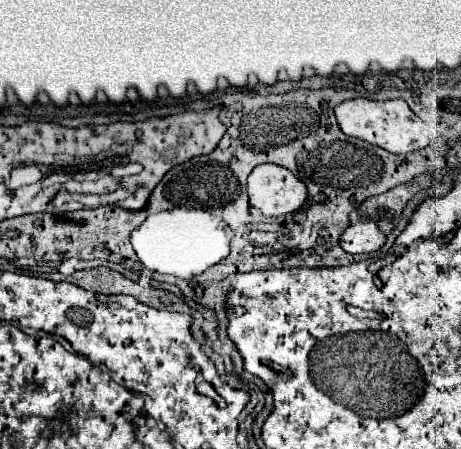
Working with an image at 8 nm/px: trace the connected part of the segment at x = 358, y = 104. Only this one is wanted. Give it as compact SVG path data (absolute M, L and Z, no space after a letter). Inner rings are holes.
M357 98L357 100L347 100L341 102L335 108L335 118L343 134L365 140L373 146L379 146L383 150L389 150L393 154L409 154L415 150L423 150L431 144L429 140L429 128L427 124L411 112L405 100L387 100L387 102L375 102L367 98Z

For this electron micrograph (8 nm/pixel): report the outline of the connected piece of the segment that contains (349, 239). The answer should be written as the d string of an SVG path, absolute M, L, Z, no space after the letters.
M353 222L341 236L341 248L349 254L379 252L385 244L385 234L373 222Z

